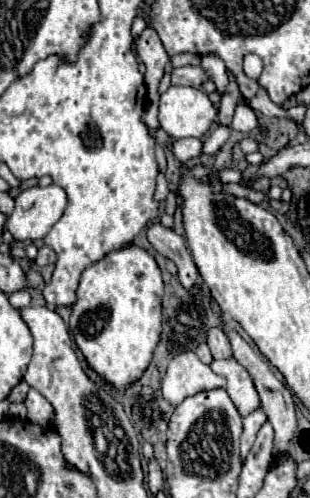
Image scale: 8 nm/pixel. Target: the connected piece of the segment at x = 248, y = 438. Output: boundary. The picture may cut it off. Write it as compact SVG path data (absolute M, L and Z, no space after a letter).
M256 409L254 413L250 413L248 417L242 419L244 423L244 431L242 431L242 437L240 437L240 451L242 451L242 463L246 461L246 455L250 451L250 447L254 445L254 439L256 439L256 433L258 429L262 427L262 423L266 421L266 413L260 409Z

